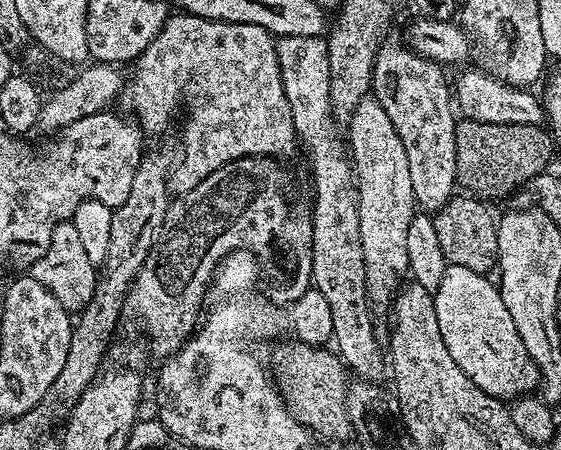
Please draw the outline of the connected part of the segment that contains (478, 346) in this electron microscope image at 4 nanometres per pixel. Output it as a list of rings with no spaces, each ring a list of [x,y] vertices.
[[[446,264],[443,283],[433,293],[435,303],[435,319],[439,319],[439,335],[443,335],[443,344],[455,363],[487,395],[498,399],[516,399],[532,394],[539,385],[537,365],[527,355],[527,347],[523,347],[523,339],[519,339],[519,330],[511,319],[511,311],[507,311],[507,303],[503,303],[500,288],[489,282],[484,273],[476,273],[467,267]]]

